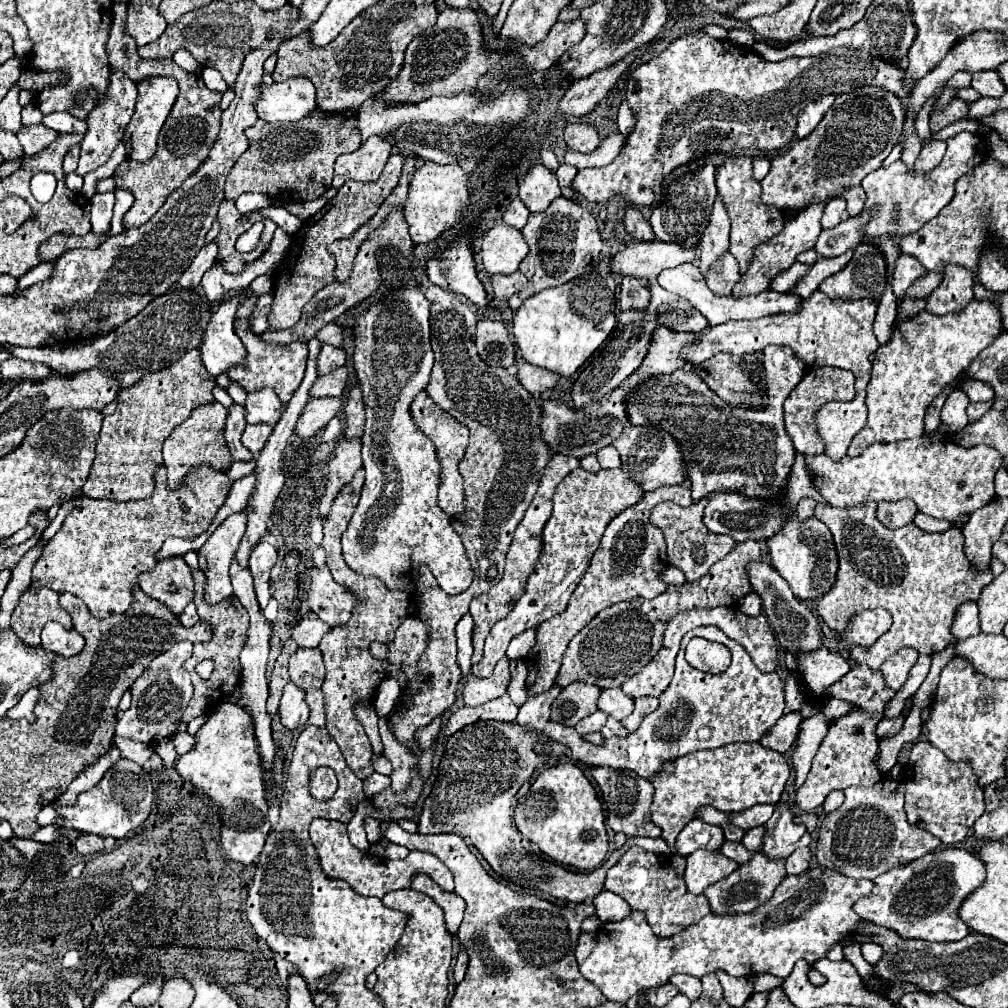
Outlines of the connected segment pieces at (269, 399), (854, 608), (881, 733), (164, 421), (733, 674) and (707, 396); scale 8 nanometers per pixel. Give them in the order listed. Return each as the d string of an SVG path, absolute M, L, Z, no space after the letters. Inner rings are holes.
M262 388L258 392L250 392L248 400L244 404L246 408L246 422L248 424L268 424L274 426L280 420L282 404L280 398L272 388Z
M874 502L850 510L818 504L814 516L830 528L840 558L836 584L818 602L820 618L838 634L846 630L848 620L856 616L856 612L868 608L884 608L894 618L892 628L878 638L874 646L850 648L850 660L854 664L880 670L884 660L900 648L914 648L930 656L944 650L954 642L950 626L956 608L962 602L978 600L982 588L992 582L990 570L976 574L968 564L962 530L956 526L942 534L922 532L916 524L890 530L876 520Z
M898 716L894 720L880 720L880 724L876 726L876 736L884 738L884 736L892 736L896 734L904 724L904 716Z
M200 350L186 352L176 364L170 364L168 368L160 372L150 372L140 380L140 384L134 384L126 388L120 394L116 412L112 416L104 416L100 438L96 442L96 458L90 468L90 476L82 486L82 494L90 498L106 498L106 500L118 500L118 502L128 502L128 500L138 500L138 498L148 498L152 496L156 488L156 468L162 466L162 444L170 436L170 432L180 426L190 414L192 408L202 406L202 404L212 404L216 378L208 376L202 360L200 360Z
M704 626L694 628L682 640L678 658L676 658L676 674L670 686L660 696L660 708L644 718L640 728L626 738L610 738L602 746L586 742L578 732L570 726L550 720L550 706L562 688L552 686L548 692L540 696L528 696L526 704L520 706L516 722L524 728L546 734L548 738L566 744L572 750L574 760L582 760L588 766L612 766L612 768L628 768L642 778L654 778L660 774L662 766L670 760L676 760L684 754L718 748L732 742L750 742L760 740L764 732L768 732L784 714L784 684L776 672L762 674L750 660L750 655L736 640L726 638L718 628ZM694 638L706 638L712 642L722 642L732 652L732 666L722 674L708 674L692 668L684 658L686 644Z
M768 346L764 348L764 368L766 368L766 402L767 407L762 412L754 410L740 410L736 406L724 404L710 388L708 384L694 372L672 372L664 376L656 376L648 382L644 382L636 394L628 400L628 418L634 426L660 426L662 430L668 430L670 436L678 440L678 446L686 460L686 472L688 480L692 482L692 500L698 502L702 496L710 492L742 492L746 496L758 496L768 498L774 496L778 490L784 488L784 482L788 478L790 466L794 462L794 444L790 436L784 430L784 412L782 402L788 398L792 388L800 382L800 378L806 372L806 364L798 360L788 346Z

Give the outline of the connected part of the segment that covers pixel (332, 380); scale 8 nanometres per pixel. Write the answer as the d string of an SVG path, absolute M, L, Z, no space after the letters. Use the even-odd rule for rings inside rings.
M348 366L336 368L336 372L320 376L316 380L316 384L312 386L310 396L342 396L346 386L348 386L348 378L350 378Z

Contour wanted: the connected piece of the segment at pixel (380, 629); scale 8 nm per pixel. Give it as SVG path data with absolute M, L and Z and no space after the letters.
M360 468L354 474L354 480L350 484L346 484L340 490L340 496L334 500L332 512L324 520L324 540L322 540L322 548L326 550L326 564L332 572L334 580L338 584L344 584L352 592L356 592L360 596L362 604L356 608L354 616L350 618L350 622L346 626L337 626L329 630L323 636L318 647L322 653L326 670L324 684L322 684L324 708L326 708L326 728L332 734L332 738L338 742L338 746L340 746L348 766L354 770L354 774L360 780L366 780L370 774L374 774L372 748L370 748L368 736L366 736L364 728L360 726L360 722L356 720L352 708L358 700L372 698L378 684L386 678L386 672L384 672L386 662L372 658L368 644L374 640L378 640L378 642L392 642L394 640L396 628L408 618L406 610L410 604L410 594L402 592L402 590L390 592L376 578L364 578L364 576L356 574L352 568L348 568L348 564L344 564L340 536L346 530L348 520L352 518L352 514L356 510L356 500L360 498L362 484L364 484L364 470Z

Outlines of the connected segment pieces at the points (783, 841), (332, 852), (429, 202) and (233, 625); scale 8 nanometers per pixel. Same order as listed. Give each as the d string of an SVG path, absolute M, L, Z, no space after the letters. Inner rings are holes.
M788 790L782 792L780 801L772 818L766 822L766 836L762 852L772 858L786 858L796 848L810 844L810 834L802 824L794 822L791 795Z
M314 818L310 824L310 840L316 848L316 854L320 858L322 870L328 878L340 878L346 880L358 894L362 896L376 896L376 898L384 898L388 892L392 890L402 890L410 886L410 880L414 874L424 872L430 876L442 890L452 892L454 890L454 880L452 880L452 872L448 870L448 866L442 863L436 856L428 854L428 852L410 852L408 858L404 860L374 860L370 854L360 852L355 848L346 832L346 824L342 822L334 822L334 820L324 820L324 818Z
M426 162L424 168L418 168L410 180L408 202L404 208L404 216L410 228L410 236L416 244L430 242L440 236L442 230L456 226L464 220L470 204L468 190L468 174L458 164L432 164Z
M194 570L192 572L194 576L194 584L196 584L196 596L194 596L194 604L198 608L198 614L200 614L200 620L206 620L208 624L214 626L214 638L206 644L194 644L194 654L192 654L192 660L188 660L186 664L186 670L190 672L192 676L192 684L194 684L194 696L188 704L188 708L184 710L184 724L188 724L192 718L198 718L198 716L208 716L220 702L222 698L226 700L226 696L230 696L230 692L238 686L238 680L240 680L240 650L244 648L246 640L248 640L248 612L244 612L244 608L240 606L240 600L236 600L234 596L230 600L222 600L220 604L208 604L204 600L204 584L206 584L206 578L200 570ZM202 660L214 660L214 672L208 680L200 678L198 672L196 672L196 664L202 662Z

